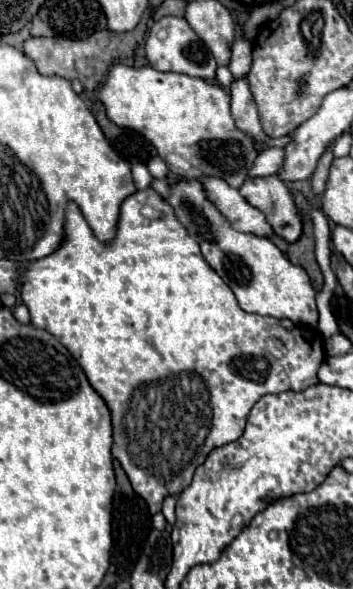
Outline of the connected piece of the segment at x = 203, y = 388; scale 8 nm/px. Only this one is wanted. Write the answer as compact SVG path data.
M152 188L138 190L122 202L120 218L118 218L118 226L116 226L116 236L110 242L100 242L94 236L94 232L90 230L88 222L84 220L78 204L68 202L62 244L52 254L38 258L38 260L32 260L26 266L26 270L20 274L20 282L22 282L20 296L22 296L22 302L28 306L30 324L34 328L44 328L46 332L52 332L68 348L68 352L72 352L72 356L76 358L76 362L84 370L92 388L106 402L106 406L112 414L112 430L114 430L112 456L122 464L124 472L130 478L134 492L146 500L150 514L160 512L166 496L178 496L190 484L194 470L204 462L204 458L216 446L224 446L224 444L234 442L236 438L242 436L244 424L246 424L246 418L248 418L252 406L264 394L276 394L276 392L284 392L284 390L302 392L308 386L314 386L318 382L316 372L324 360L324 346L322 346L322 336L318 334L318 330L308 328L308 326L296 326L292 330L286 330L286 328L282 328L278 318L244 312L238 306L236 296L228 288L228 284L224 284L224 280L206 264L196 240L192 240L190 234L186 232L186 228L180 224L180 220L172 212L172 206Z

